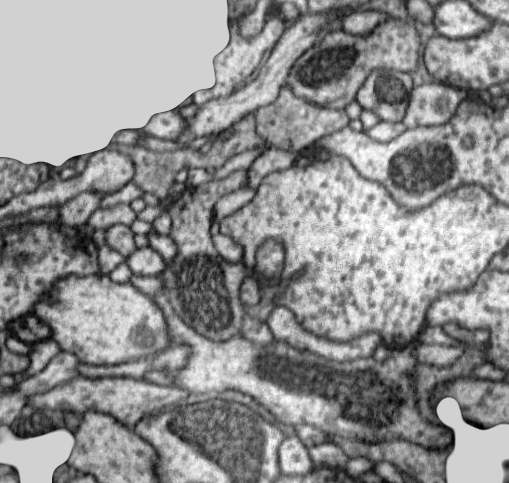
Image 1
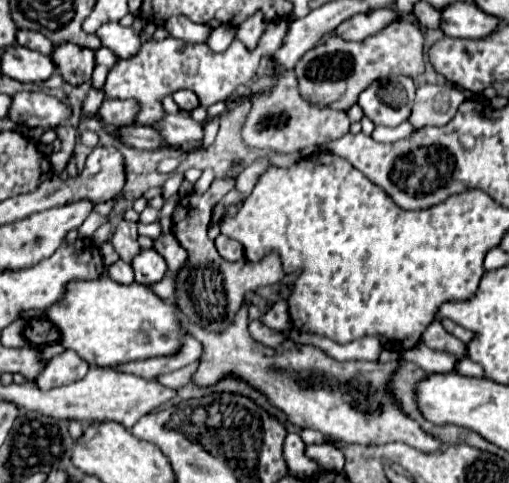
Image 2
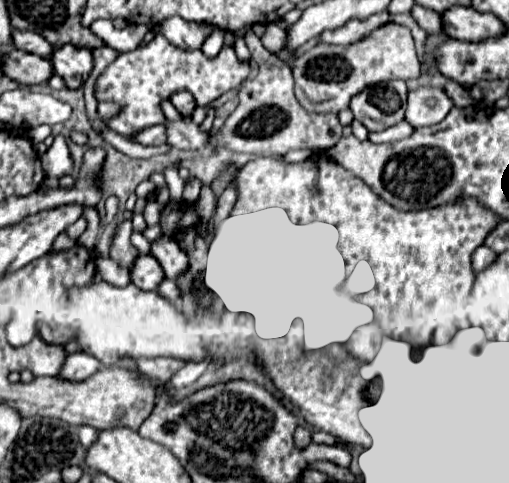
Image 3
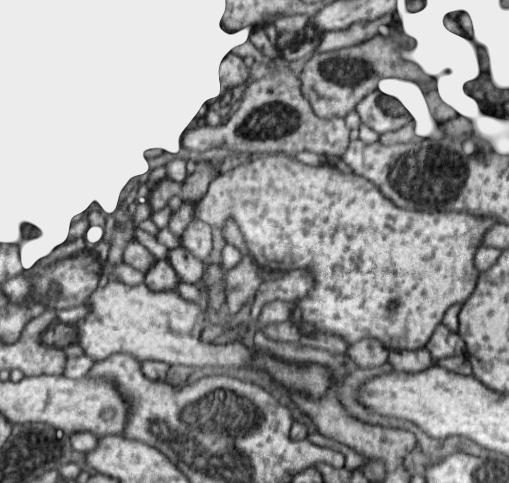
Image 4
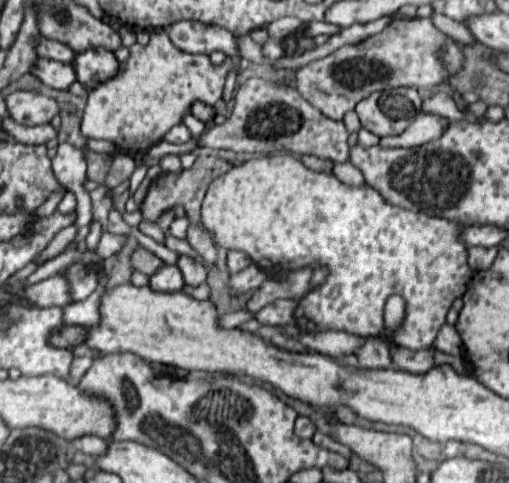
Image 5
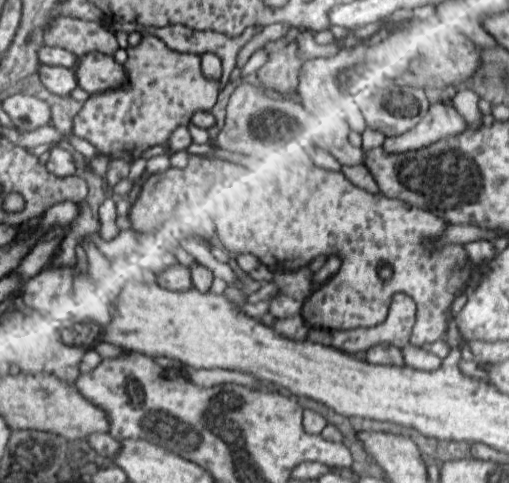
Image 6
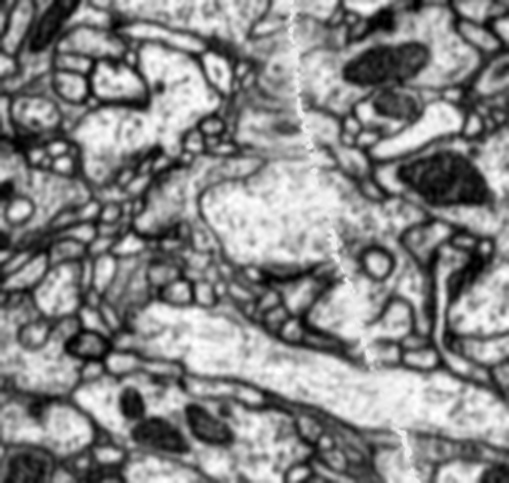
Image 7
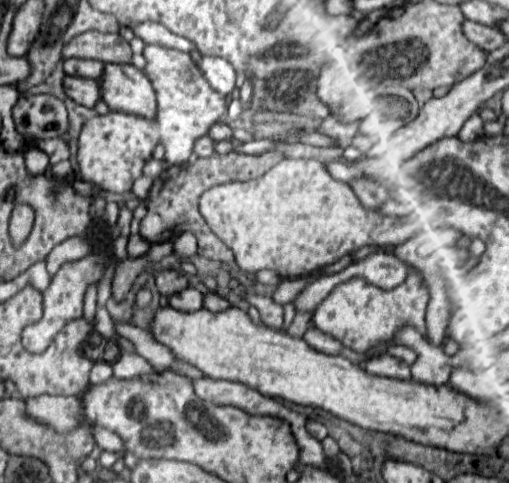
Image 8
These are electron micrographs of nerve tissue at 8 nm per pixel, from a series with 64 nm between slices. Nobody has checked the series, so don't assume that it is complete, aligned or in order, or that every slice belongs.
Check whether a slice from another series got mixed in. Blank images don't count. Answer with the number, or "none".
none

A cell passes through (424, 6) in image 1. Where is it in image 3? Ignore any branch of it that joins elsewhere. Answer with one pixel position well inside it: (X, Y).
(428, 20)

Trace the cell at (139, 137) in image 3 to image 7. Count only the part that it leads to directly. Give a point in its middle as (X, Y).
(194, 143)

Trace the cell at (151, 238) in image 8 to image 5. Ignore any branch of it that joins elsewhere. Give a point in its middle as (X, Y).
(187, 188)

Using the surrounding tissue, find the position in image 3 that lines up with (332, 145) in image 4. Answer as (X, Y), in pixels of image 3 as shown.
(324, 145)

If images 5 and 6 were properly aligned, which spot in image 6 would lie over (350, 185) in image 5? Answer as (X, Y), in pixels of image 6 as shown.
(355, 182)

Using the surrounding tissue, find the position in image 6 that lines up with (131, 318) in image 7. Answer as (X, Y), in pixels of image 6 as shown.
(135, 308)

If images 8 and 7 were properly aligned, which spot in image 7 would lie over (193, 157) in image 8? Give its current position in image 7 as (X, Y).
(189, 155)

